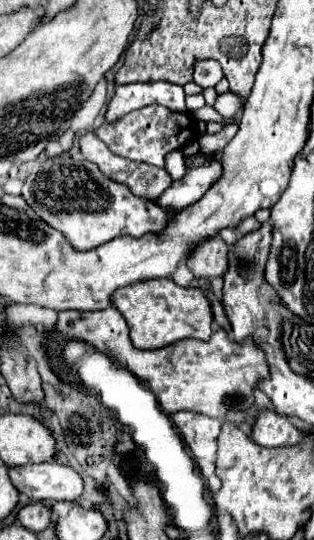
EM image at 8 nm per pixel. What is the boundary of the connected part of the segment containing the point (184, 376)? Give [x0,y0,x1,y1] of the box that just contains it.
[52,307,268,419]

